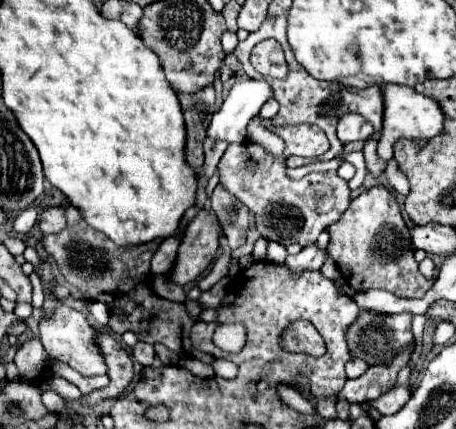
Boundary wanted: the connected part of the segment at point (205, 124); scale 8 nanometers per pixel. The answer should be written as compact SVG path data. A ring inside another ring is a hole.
M205 86L193 94L179 94L179 102L187 126L187 162L197 170L203 166L203 140L215 114L215 90Z

